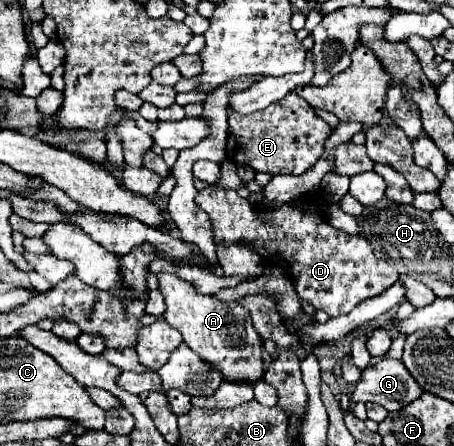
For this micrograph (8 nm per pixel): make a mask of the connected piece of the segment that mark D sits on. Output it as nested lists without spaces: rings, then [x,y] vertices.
[[[213,185],[199,191],[195,203],[209,215],[215,243],[249,245],[265,263],[281,267],[287,275],[291,275],[299,297],[315,309],[325,311],[329,317],[349,313],[355,305],[381,295],[399,279],[399,273],[389,263],[373,255],[365,237],[339,231],[331,227],[323,215],[305,211],[309,205],[307,197],[293,199],[291,203],[269,211],[251,207],[251,203],[239,197],[233,189]]]

